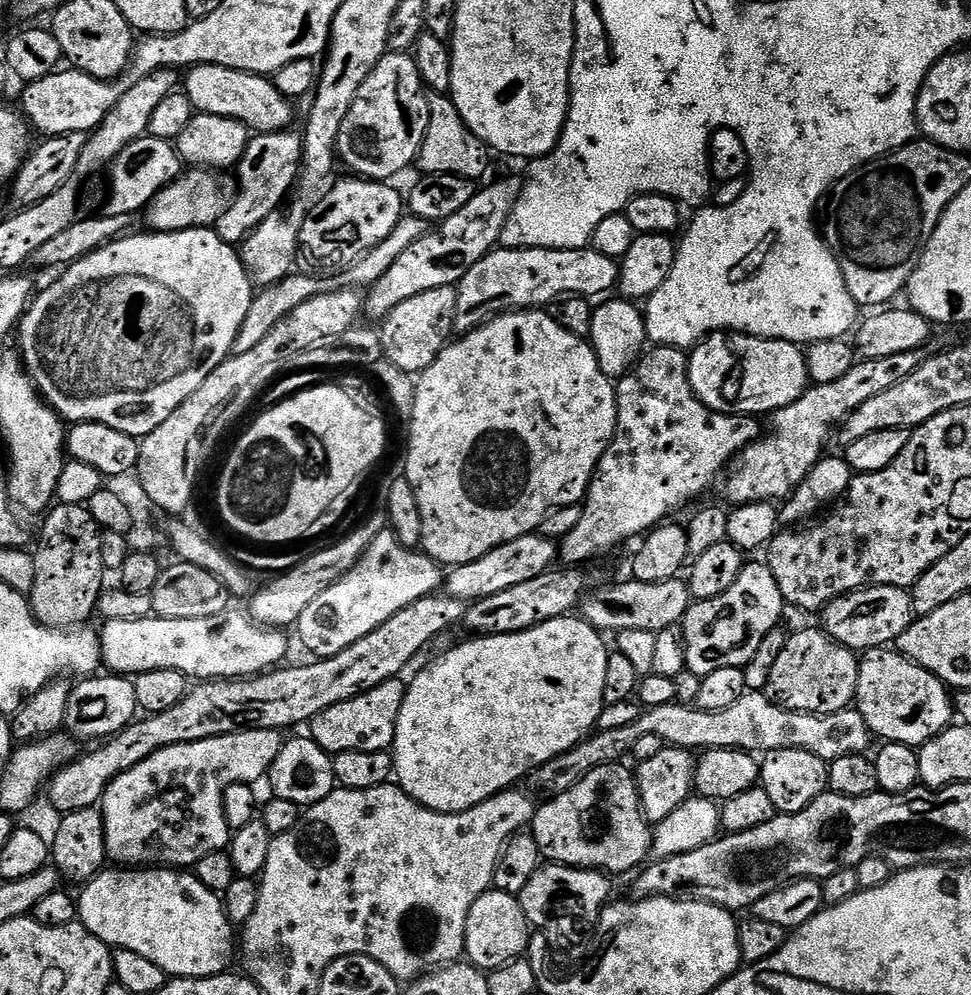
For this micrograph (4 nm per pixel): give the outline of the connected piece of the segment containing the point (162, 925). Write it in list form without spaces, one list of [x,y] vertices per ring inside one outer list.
[[[116,866],[111,870],[100,872],[88,881],[83,885],[84,893],[78,896],[78,920],[90,934],[113,950],[142,954],[142,958],[154,962],[154,966],[172,978],[218,976],[229,971],[232,956],[234,960],[234,925],[224,913],[221,897],[202,886],[195,874],[167,866],[144,866],[139,870]]]

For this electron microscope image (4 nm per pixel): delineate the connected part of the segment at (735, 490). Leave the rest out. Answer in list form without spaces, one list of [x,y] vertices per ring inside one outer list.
[[[908,350],[906,354],[894,354],[887,358],[860,360],[837,381],[812,384],[802,394],[802,398],[771,413],[772,429],[769,432],[767,429],[756,443],[740,451],[735,461],[736,469],[734,464],[727,473],[729,476],[724,484],[724,496],[729,500],[729,505],[787,500],[804,481],[806,474],[810,474],[810,470],[825,455],[824,447],[831,436],[833,439],[834,429],[843,424],[851,412],[858,410],[862,402],[874,398],[874,394],[882,390],[890,390],[890,386],[902,382],[902,378],[914,374],[914,370],[918,370],[918,366],[924,363],[925,359],[923,351]]]

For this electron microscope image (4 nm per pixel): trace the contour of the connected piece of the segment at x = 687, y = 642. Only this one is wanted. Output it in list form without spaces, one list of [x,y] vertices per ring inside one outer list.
[[[745,563],[738,574],[738,582],[713,600],[698,600],[689,607],[682,621],[687,669],[699,678],[714,674],[714,670],[743,668],[750,663],[762,638],[781,623],[780,615],[786,611],[784,595],[774,582],[774,574],[767,563]]]

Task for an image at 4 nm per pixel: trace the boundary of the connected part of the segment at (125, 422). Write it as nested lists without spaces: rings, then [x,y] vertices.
[[[211,227],[191,228],[181,232],[149,231],[148,236],[132,235],[125,234],[112,243],[103,244],[101,248],[89,252],[81,260],[75,260],[57,275],[61,276],[45,292],[37,291],[27,312],[20,317],[18,337],[20,336],[19,355],[31,383],[61,421],[69,425],[101,424],[122,434],[143,438],[162,426],[162,422],[166,422],[166,418],[170,418],[170,414],[174,414],[174,410],[182,406],[182,402],[186,402],[186,398],[190,398],[190,394],[194,394],[194,390],[198,390],[198,386],[202,386],[202,382],[206,382],[206,378],[210,378],[217,366],[228,358],[247,311],[250,310],[254,286],[248,281],[237,249],[225,242]]]

